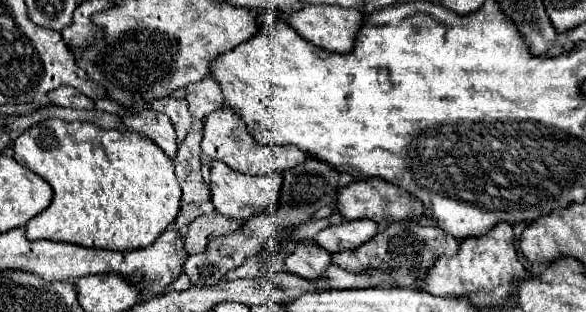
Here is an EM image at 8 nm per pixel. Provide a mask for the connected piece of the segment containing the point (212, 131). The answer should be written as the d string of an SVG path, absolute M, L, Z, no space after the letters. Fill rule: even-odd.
M221 107L215 113L207 115L205 127L203 127L201 149L203 149L203 155L207 155L211 159L219 159L219 161L227 163L233 171L249 173L249 175L265 175L265 173L275 173L275 171L283 173L291 167L297 167L299 163L303 163L307 159L307 155L293 145L279 147L279 145L255 143L253 137L247 133L245 123L227 107Z

